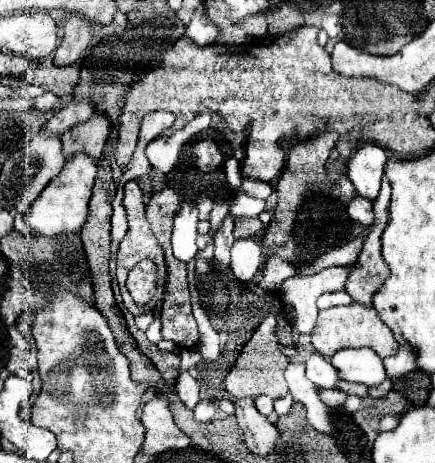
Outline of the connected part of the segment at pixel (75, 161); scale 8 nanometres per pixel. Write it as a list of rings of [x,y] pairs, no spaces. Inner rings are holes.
[[[74,155],[70,161],[66,161],[64,169],[48,187],[38,195],[38,199],[32,203],[25,221],[38,237],[58,237],[62,233],[78,233],[82,225],[88,219],[88,201],[92,195],[92,185],[96,177],[96,163],[88,159],[88,155]]]

